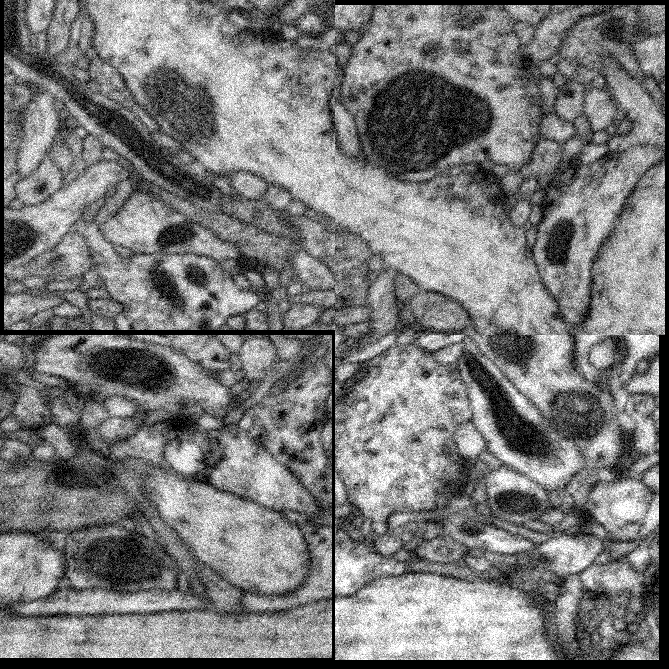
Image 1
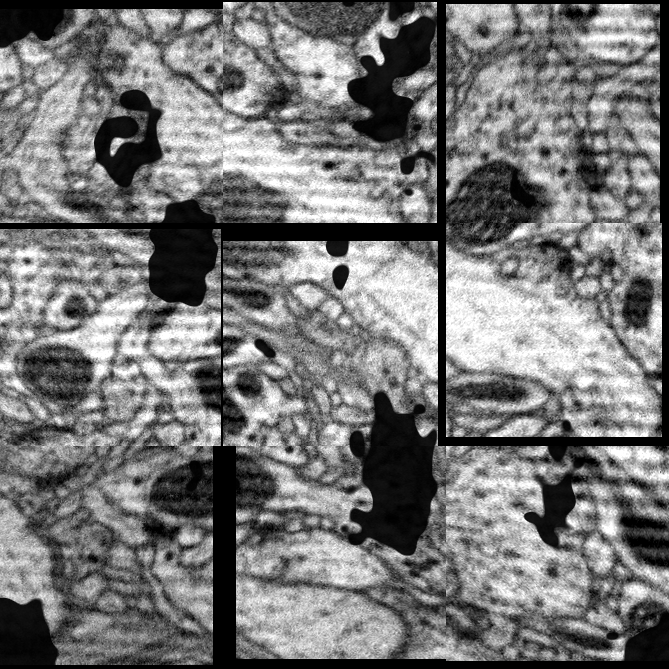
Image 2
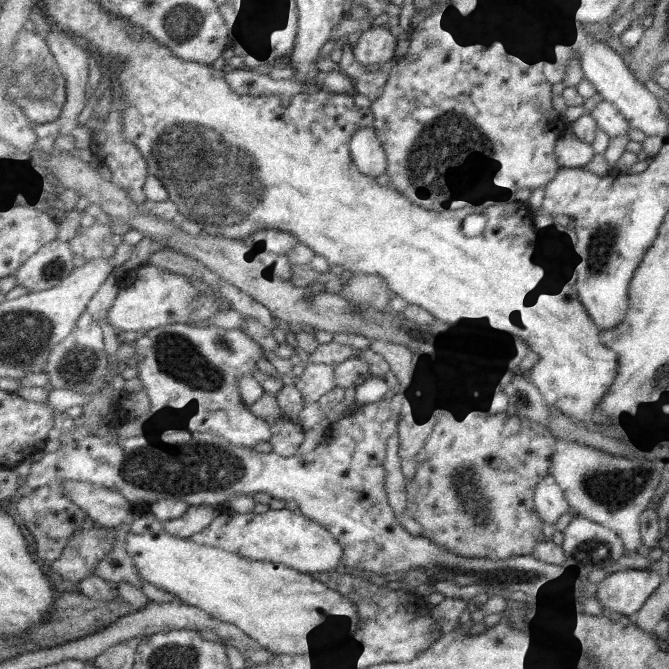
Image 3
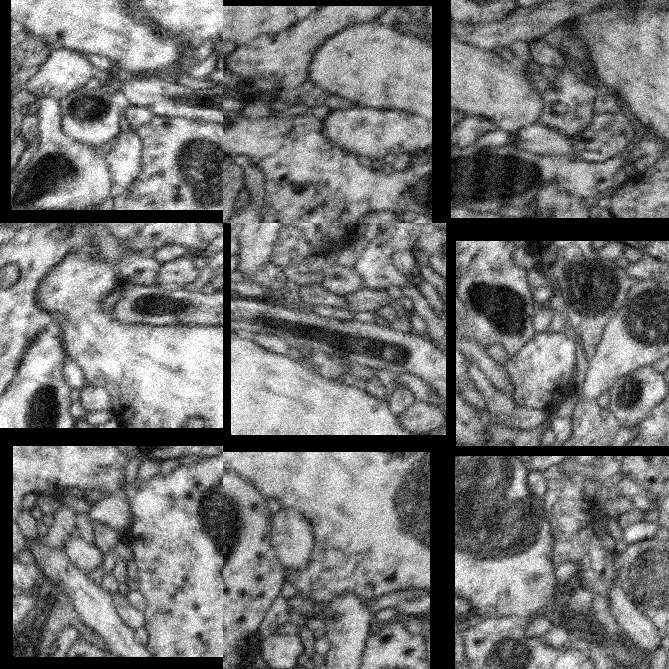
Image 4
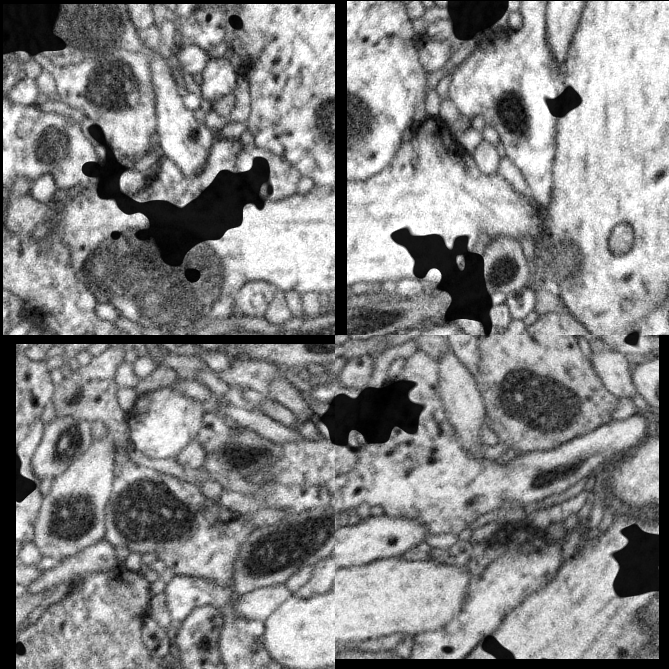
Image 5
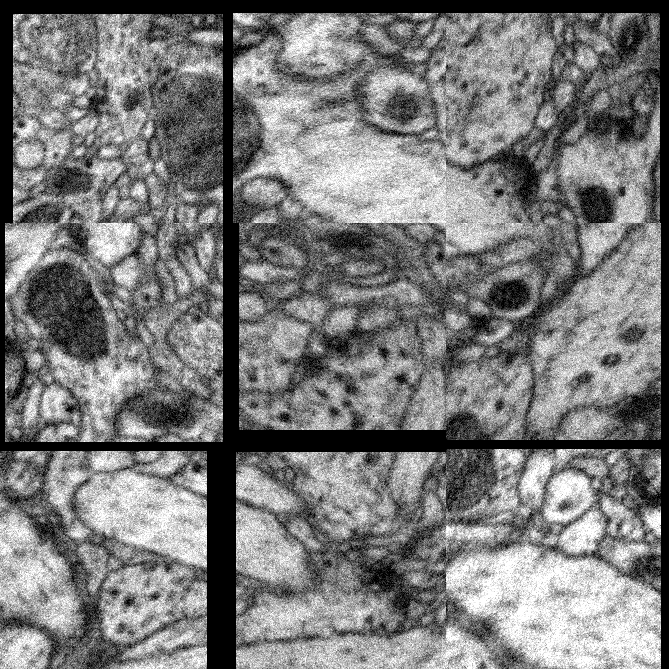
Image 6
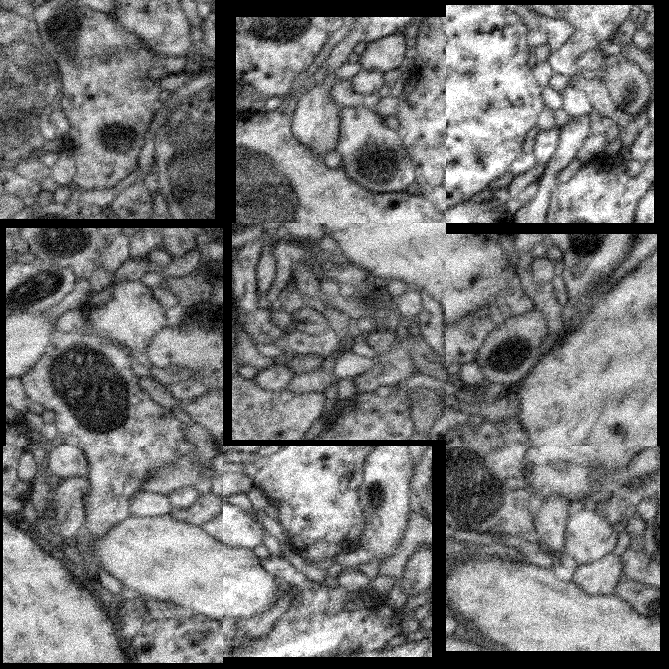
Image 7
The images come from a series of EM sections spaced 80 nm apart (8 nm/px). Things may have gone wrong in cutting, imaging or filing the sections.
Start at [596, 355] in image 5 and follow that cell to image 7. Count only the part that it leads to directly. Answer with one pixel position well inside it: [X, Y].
[551, 520]

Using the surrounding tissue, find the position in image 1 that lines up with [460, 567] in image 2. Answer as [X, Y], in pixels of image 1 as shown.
[348, 473]

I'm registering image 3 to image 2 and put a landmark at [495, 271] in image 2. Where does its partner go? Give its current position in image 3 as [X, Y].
[461, 229]

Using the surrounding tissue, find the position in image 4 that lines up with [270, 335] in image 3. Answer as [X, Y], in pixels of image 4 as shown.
[423, 318]

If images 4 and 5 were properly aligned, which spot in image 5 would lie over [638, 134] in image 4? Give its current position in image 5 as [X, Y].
[167, 661]

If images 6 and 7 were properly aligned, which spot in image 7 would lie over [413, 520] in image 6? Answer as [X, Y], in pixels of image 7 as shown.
[397, 532]

